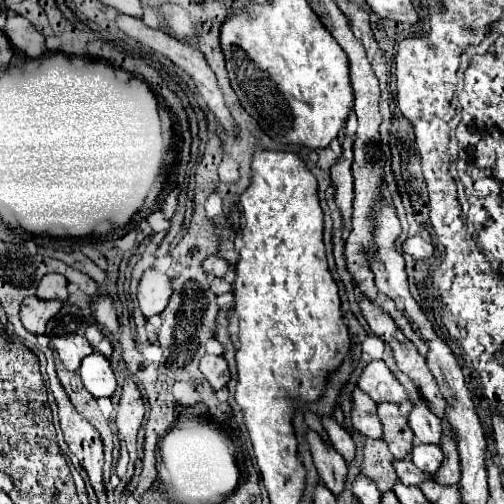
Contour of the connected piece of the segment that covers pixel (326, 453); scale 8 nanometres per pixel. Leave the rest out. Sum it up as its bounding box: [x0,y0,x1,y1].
[307,430,347,496]

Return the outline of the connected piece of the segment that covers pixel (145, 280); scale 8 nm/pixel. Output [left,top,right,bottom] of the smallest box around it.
[139,268,171,318]

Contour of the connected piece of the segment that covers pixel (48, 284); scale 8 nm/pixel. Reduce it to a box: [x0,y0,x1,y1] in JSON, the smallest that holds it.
[37,274,67,300]

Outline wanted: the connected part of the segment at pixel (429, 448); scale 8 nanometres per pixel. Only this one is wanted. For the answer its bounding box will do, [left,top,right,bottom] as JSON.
[413,444,443,472]

